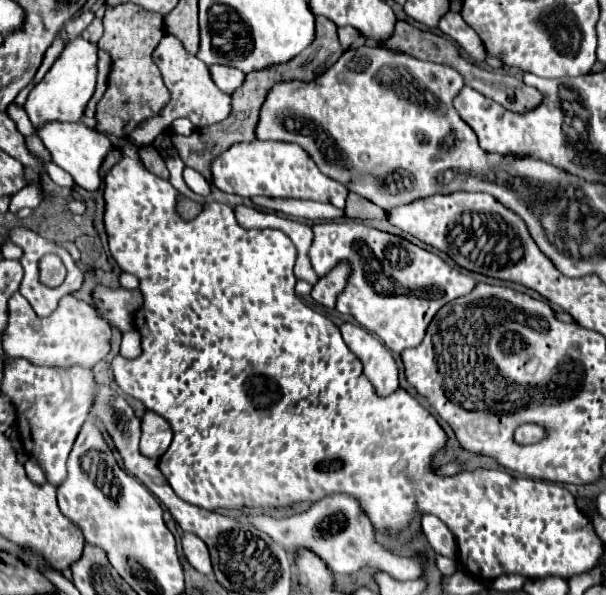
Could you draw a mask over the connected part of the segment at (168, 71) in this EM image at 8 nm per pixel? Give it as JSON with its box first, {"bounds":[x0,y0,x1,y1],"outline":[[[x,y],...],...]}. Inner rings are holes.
{"bounds":[130,34,230,146],"outline":[[[166,34],[160,44],[156,46],[154,54],[152,54],[152,60],[154,64],[160,68],[162,72],[162,78],[164,78],[164,84],[166,88],[170,90],[170,102],[164,106],[164,110],[160,110],[156,116],[140,122],[140,126],[136,126],[136,130],[132,130],[130,138],[136,142],[136,146],[150,146],[154,142],[154,138],[158,134],[162,134],[172,120],[176,118],[190,118],[192,124],[198,128],[198,126],[210,126],[210,124],[216,124],[220,120],[224,120],[228,116],[228,110],[230,110],[230,96],[224,94],[218,86],[214,86],[210,74],[208,74],[208,66],[198,60],[196,56],[188,54],[186,48],[182,46],[182,42],[172,36],[172,34]]]}

